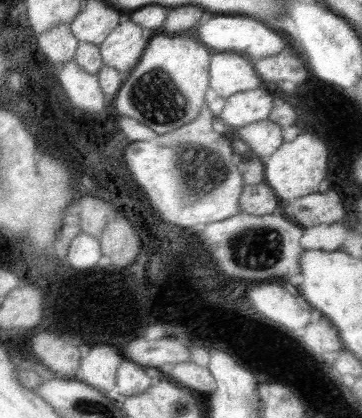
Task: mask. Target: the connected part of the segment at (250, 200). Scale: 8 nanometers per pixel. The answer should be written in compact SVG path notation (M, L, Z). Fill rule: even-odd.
M266 182L244 186L238 206L242 214L250 214L250 216L268 216L268 214L278 212L274 210L278 206L278 200Z

